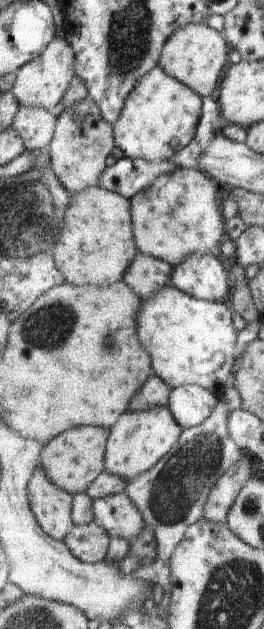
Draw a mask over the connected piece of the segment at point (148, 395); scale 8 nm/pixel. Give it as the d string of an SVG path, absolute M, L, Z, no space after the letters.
M155 375L135 396L130 411L147 412L159 408L159 406L170 406L173 396L173 386L165 382L161 376Z

